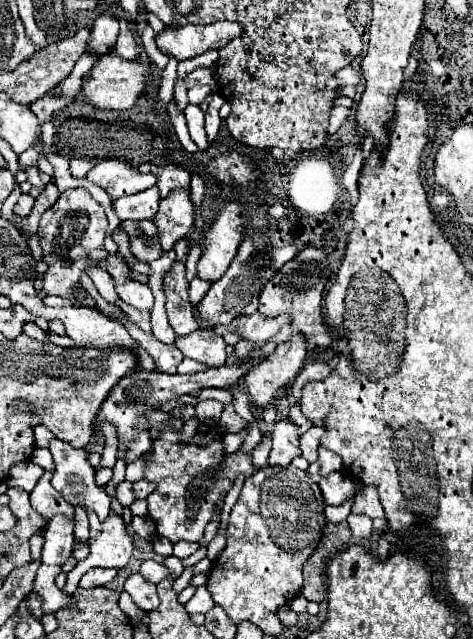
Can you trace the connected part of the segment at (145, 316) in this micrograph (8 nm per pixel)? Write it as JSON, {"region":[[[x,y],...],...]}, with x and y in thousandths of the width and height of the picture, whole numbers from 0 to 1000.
{"region":[[[249,468],[241,477],[266,490],[271,499],[275,499],[279,505],[288,505],[300,518],[313,518],[313,521],[321,518],[321,515],[317,515],[317,490],[292,490],[292,484],[279,484],[275,477],[262,474],[256,468]]]}

